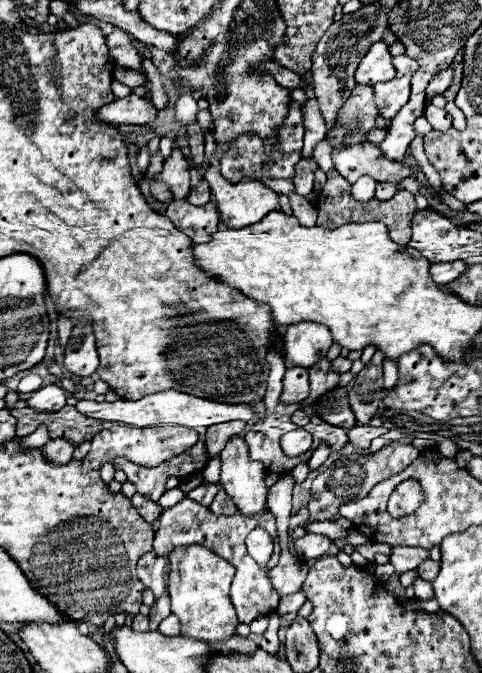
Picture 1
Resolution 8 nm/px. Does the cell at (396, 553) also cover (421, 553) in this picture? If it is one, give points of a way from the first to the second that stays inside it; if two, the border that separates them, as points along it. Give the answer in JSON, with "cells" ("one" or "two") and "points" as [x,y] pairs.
{"cells":"one","points":[[409,552]]}

